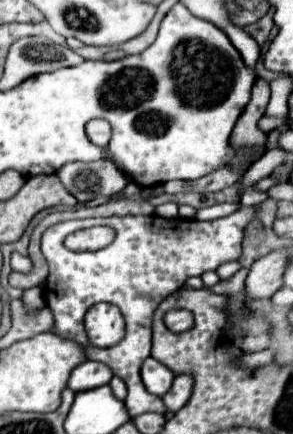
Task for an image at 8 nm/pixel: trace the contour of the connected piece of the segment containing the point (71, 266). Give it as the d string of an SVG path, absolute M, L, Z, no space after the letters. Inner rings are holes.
M242 207L236 213L228 215L228 217L220 217L214 221L196 221L196 219L162 219L158 215L138 215L138 217L96 217L96 219L78 219L78 221L66 221L66 223L58 223L52 225L50 229L46 229L46 233L42 235L42 253L50 265L50 275L48 275L48 283L44 287L44 299L46 305L52 309L54 313L54 333L66 339L74 339L76 343L86 347L86 357L92 361L100 361L104 365L108 365L112 369L112 373L124 381L128 381L128 395L124 399L130 417L136 417L136 413L146 413L146 411L156 411L156 413L164 413L166 407L162 403L160 397L152 397L146 389L144 383L140 381L140 365L144 363L144 359L150 355L150 337L152 337L152 313L154 309L160 305L160 301L168 295L172 295L176 289L180 289L188 277L194 275L202 275L206 271L214 271L218 265L226 263L226 261L234 261L240 257L240 243L242 243L242 233L246 223L252 219L252 213L256 211L256 207ZM94 225L110 225L116 229L116 239L104 247L98 249L94 253L74 253L68 251L64 247L64 237L70 235L72 231L84 229L84 227L94 227ZM98 301L108 301L120 307L124 319L126 319L126 337L124 341L120 341L116 347L92 347L88 343L86 331L84 331L84 315L88 311L88 307L92 303Z

